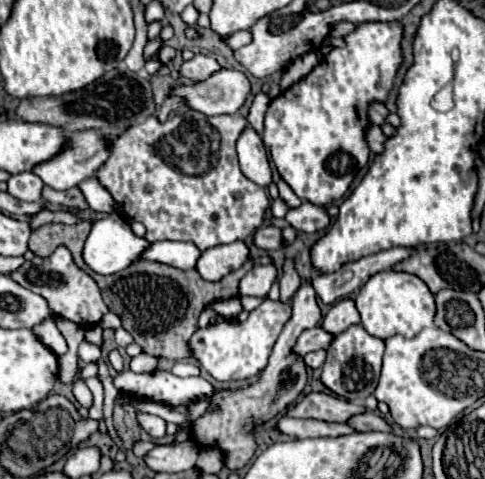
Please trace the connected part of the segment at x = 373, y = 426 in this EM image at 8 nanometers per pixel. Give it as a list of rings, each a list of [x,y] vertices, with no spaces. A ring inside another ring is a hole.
[[[364,411],[364,413],[352,415],[346,423],[350,427],[354,427],[356,431],[392,431],[390,425],[382,417],[372,413],[372,411]]]

